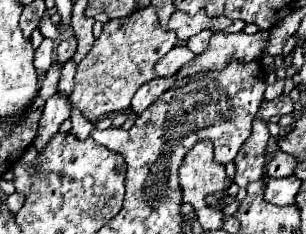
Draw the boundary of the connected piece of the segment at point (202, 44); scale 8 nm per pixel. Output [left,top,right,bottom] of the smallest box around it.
[186,31,210,53]

